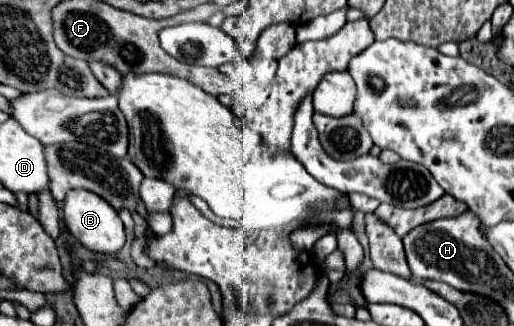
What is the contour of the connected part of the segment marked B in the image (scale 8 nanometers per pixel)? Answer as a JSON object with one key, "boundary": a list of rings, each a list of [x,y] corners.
{"boundary":[[[73,190],[67,194],[63,202],[63,214],[67,230],[75,240],[79,240],[85,248],[97,252],[97,254],[117,254],[125,244],[125,228],[115,210],[103,202],[97,194],[91,194],[89,190]]]}

